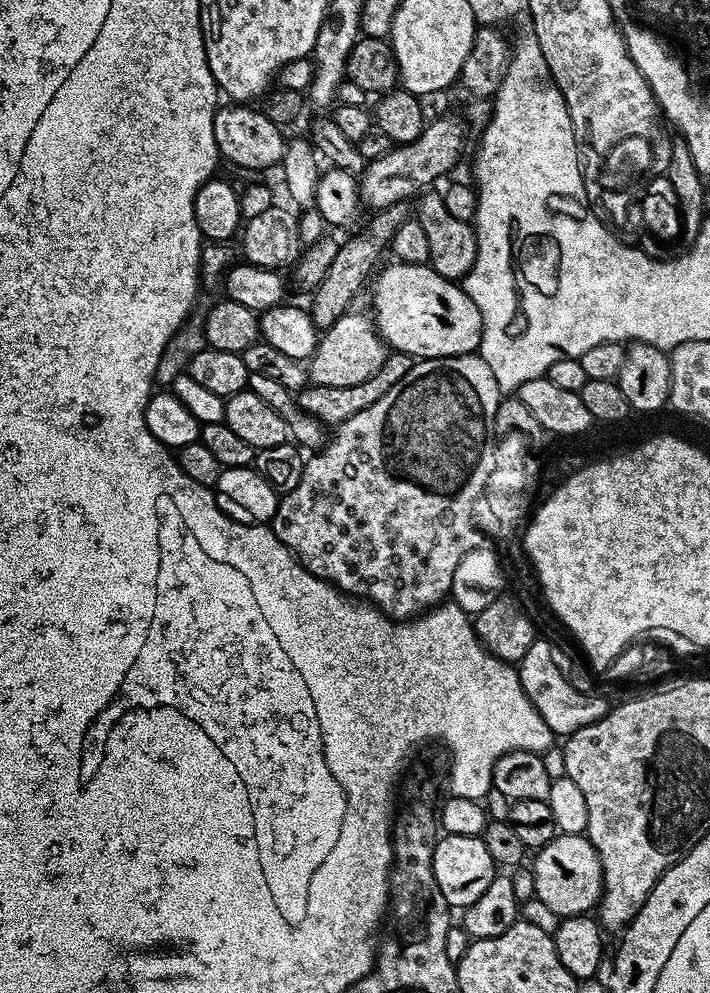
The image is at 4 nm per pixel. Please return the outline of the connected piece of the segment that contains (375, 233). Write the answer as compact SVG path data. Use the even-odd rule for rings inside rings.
M409 201L394 202L389 208L381 208L371 213L372 218L368 225L361 230L357 236L349 238L345 244L341 243L334 254L334 262L330 262L330 270L322 278L322 282L317 284L311 293L312 304L310 303L310 315L315 322L317 329L325 330L339 325L344 313L353 307L352 299L364 288L364 283L377 271L380 259L384 252L389 251L389 241L394 238L394 234L407 220L413 219L414 208Z

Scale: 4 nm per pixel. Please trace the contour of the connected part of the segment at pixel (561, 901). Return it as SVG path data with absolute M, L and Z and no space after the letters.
M557 834L546 847L535 853L536 861L530 864L536 887L535 899L546 902L554 914L582 916L591 913L604 893L602 862L587 835L566 836Z

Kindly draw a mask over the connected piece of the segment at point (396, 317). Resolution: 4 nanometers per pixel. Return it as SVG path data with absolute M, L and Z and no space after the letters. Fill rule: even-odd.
M392 262L389 268L383 268L375 277L371 311L381 339L391 351L429 360L475 353L479 349L482 314L478 314L478 306L474 306L459 283L442 278L427 263Z

